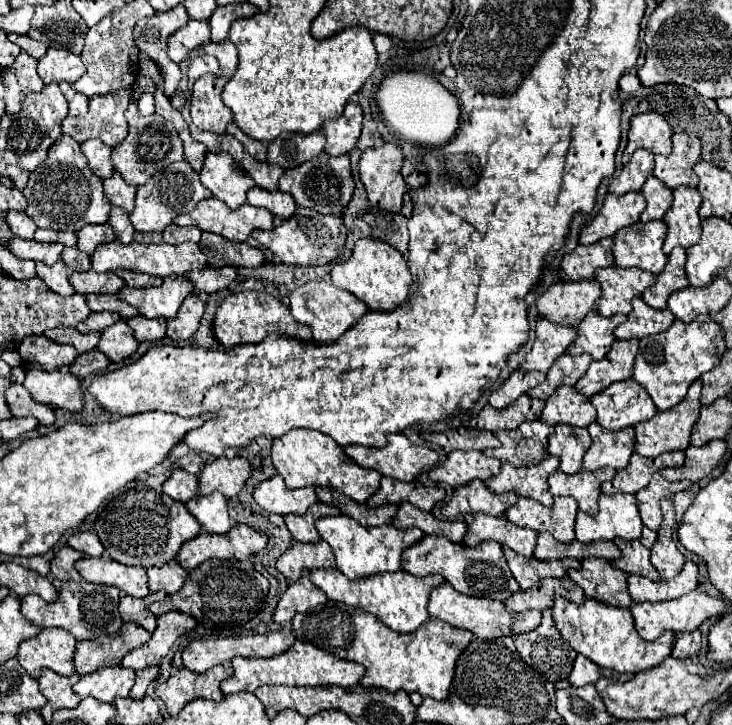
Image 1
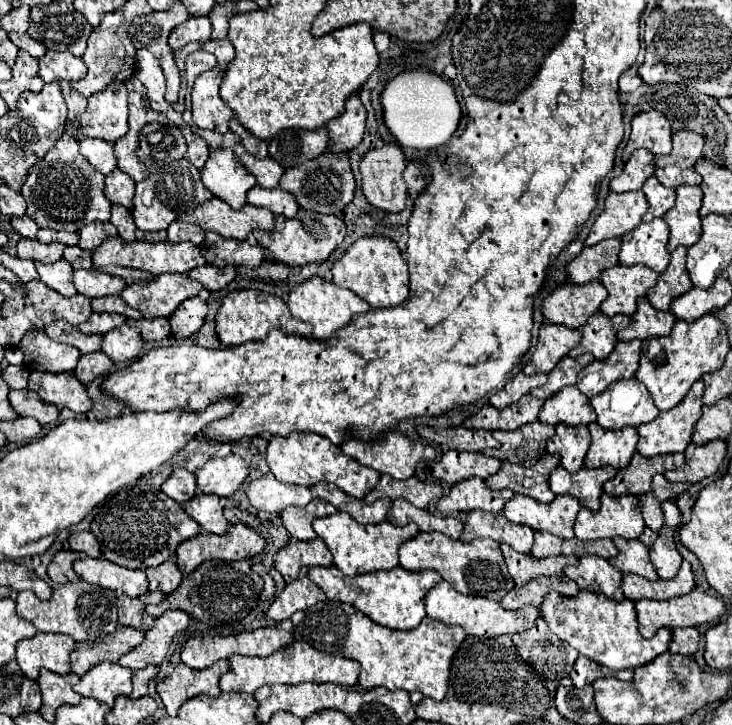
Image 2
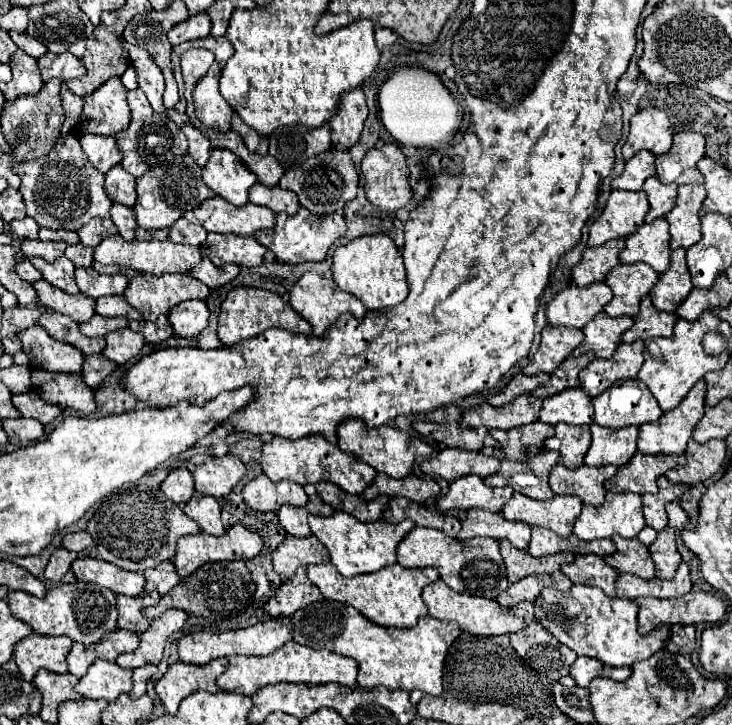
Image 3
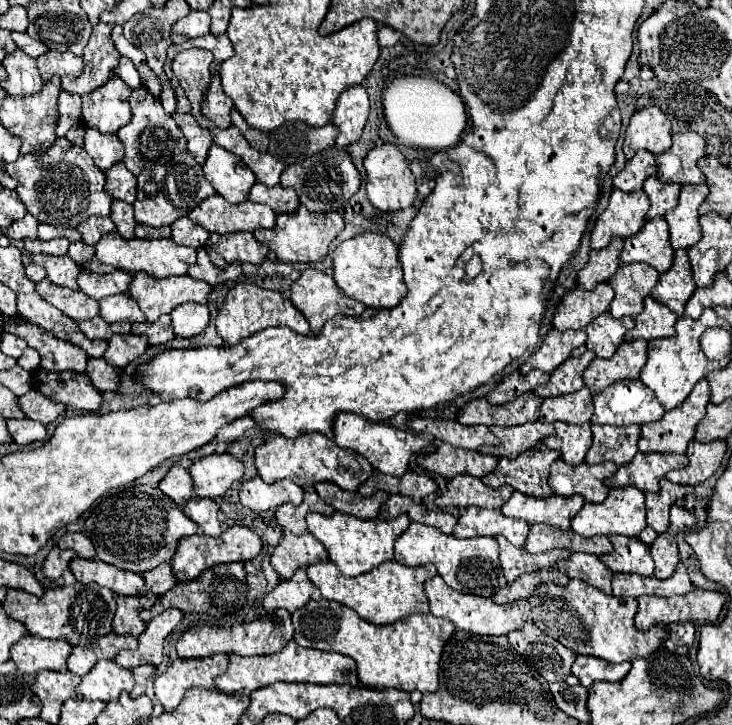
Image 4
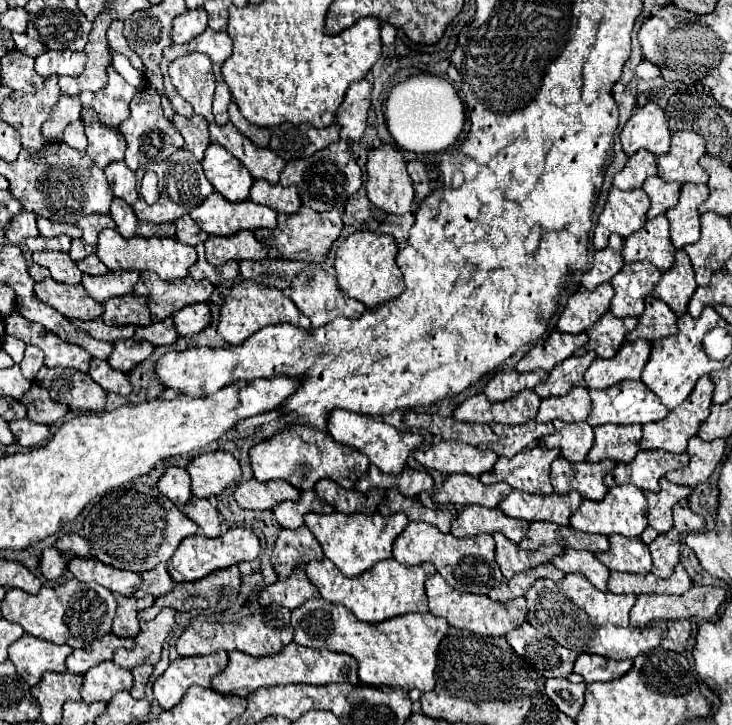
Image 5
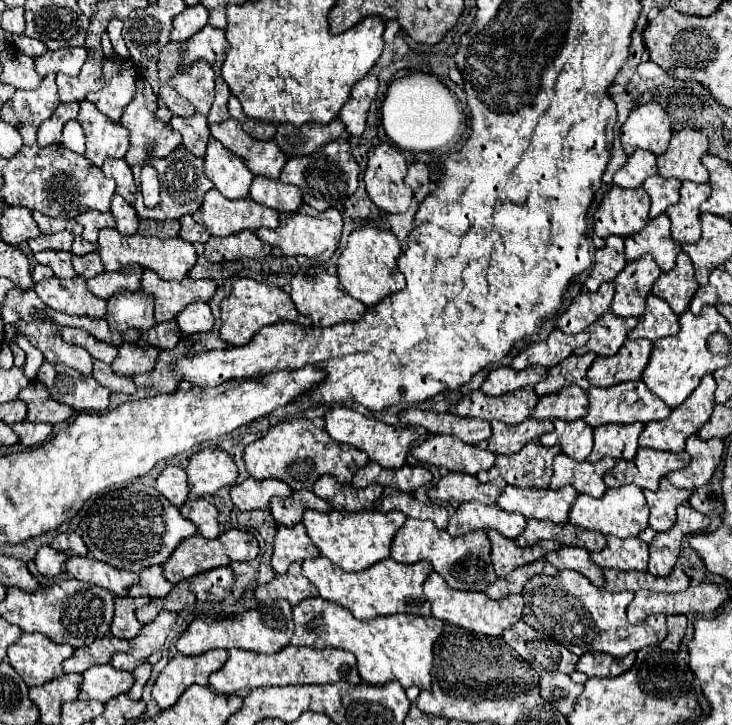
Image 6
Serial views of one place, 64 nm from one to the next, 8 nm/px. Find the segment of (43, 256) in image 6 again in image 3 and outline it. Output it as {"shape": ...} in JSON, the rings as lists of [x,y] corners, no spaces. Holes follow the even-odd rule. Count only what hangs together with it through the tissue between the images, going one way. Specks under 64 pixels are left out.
{"shape":[[[34,256],[30,262],[42,272],[44,280],[48,280],[52,286],[56,286],[56,288],[60,288],[60,290],[64,290],[68,294],[80,292],[76,288],[76,282],[74,282],[76,266],[68,258],[62,256],[58,260],[54,260],[54,262],[46,262],[46,260],[40,260],[38,256]]]}

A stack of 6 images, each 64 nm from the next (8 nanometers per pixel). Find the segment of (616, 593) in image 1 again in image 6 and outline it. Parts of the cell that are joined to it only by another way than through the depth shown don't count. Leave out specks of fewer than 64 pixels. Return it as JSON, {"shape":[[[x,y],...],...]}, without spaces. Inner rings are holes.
{"shape":[[[560,546],[560,550],[556,552],[548,552],[546,560],[550,564],[554,564],[558,570],[578,570],[580,574],[584,574],[592,584],[602,586],[604,584],[604,574],[602,568],[596,566],[590,560],[588,550],[584,548],[568,548],[568,546]]]}

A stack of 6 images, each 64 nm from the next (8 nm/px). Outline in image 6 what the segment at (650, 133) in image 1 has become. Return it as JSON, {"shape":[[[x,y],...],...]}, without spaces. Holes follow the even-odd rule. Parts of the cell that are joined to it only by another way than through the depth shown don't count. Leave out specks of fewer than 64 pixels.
{"shape":[[[648,102],[632,108],[620,132],[622,148],[628,156],[638,148],[650,150],[658,156],[666,152],[670,136],[670,118],[658,102]]]}

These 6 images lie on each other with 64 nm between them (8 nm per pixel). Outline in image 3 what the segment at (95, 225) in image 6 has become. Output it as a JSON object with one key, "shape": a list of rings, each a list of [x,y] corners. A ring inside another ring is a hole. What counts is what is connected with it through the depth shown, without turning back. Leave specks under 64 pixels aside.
{"shape":[[[92,218],[88,224],[84,224],[80,230],[78,230],[78,236],[80,236],[80,242],[84,246],[90,246],[90,248],[96,248],[106,236],[110,234],[116,234],[116,226],[112,220],[104,220],[104,218]]]}

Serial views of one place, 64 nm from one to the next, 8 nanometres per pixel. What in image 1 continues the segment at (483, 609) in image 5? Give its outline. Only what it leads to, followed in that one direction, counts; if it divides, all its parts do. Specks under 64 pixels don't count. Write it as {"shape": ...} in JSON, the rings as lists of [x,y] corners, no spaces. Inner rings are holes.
{"shape":[[[448,582],[444,586],[438,586],[432,590],[430,600],[428,600],[428,614],[432,618],[448,622],[450,626],[474,632],[474,636],[478,636],[478,638],[500,638],[500,636],[514,636],[520,632],[528,632],[528,630],[536,628],[542,618],[542,614],[538,610],[526,610],[526,612],[514,614],[514,612],[508,612],[502,602],[460,594]]]}

